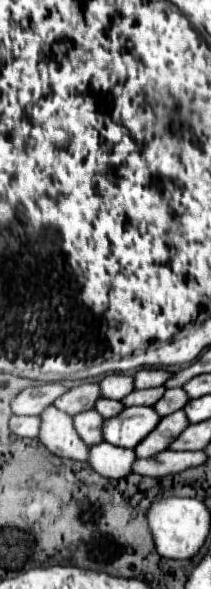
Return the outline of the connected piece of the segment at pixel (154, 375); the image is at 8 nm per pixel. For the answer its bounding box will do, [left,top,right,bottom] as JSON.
[134,369,170,389]

